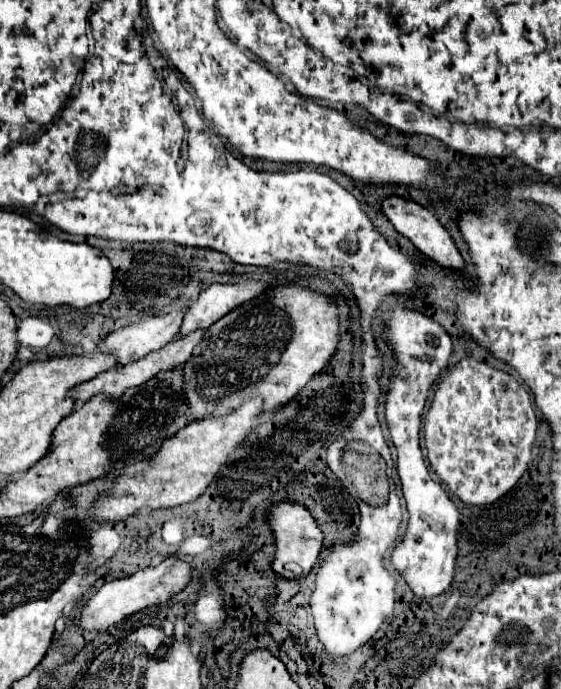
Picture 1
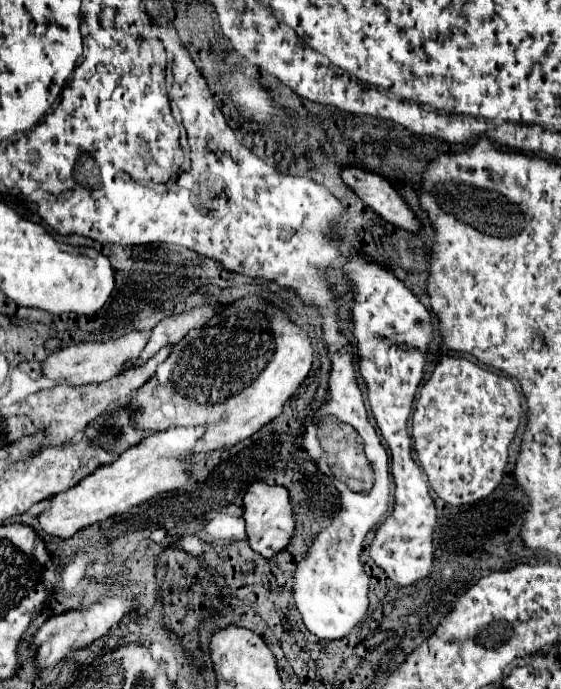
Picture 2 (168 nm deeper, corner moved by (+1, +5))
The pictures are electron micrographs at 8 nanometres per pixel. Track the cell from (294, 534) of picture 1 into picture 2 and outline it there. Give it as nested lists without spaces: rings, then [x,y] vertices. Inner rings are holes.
[[[254,481],[246,491],[242,507],[244,507],[244,521],[246,521],[246,541],[256,553],[268,559],[290,543],[290,537],[294,531],[294,517],[292,517],[292,505],[284,487],[268,485],[264,481]]]

